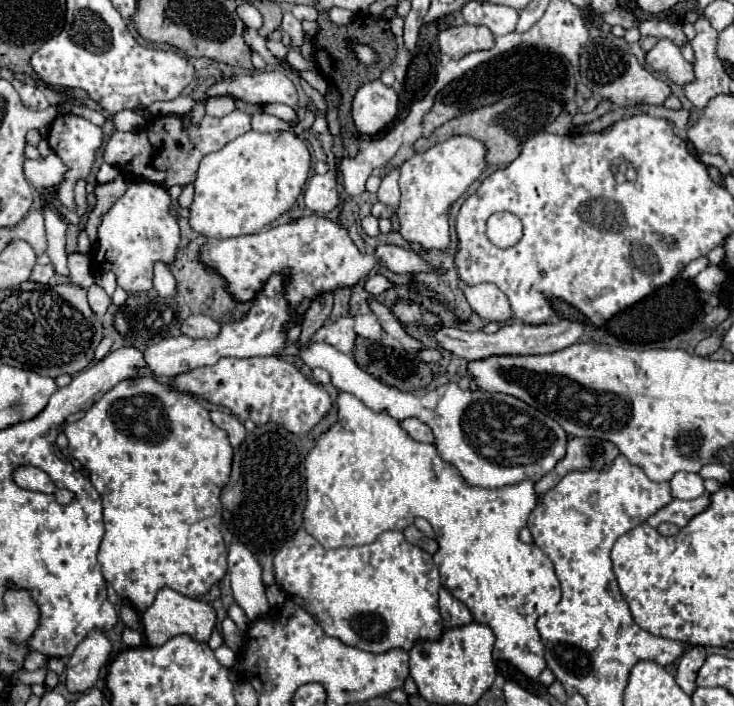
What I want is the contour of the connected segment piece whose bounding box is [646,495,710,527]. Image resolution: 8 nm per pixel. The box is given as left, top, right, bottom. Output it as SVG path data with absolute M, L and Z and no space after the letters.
M702 495L698 499L692 499L692 501L682 501L682 499L672 499L668 505L664 505L662 509L658 509L654 515L648 517L648 525L652 527L658 527L660 523L668 521L668 523L674 523L678 527L684 527L694 515L698 515L700 511L704 511L708 507L710 499L708 495Z

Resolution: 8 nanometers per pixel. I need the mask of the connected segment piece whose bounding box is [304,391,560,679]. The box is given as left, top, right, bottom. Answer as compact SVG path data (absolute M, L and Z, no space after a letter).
M338 391L338 397L336 397L336 405L338 405L338 421L326 431L322 433L318 439L316 439L316 445L310 449L310 453L306 455L306 493L308 493L308 503L306 503L306 511L304 511L304 517L306 517L306 531L324 547L328 549L338 549L338 547L358 547L358 545L368 545L372 543L380 533L388 531L388 529L406 529L408 525L414 523L416 517L424 517L432 523L434 531L436 531L436 537L438 537L438 543L440 543L440 549L438 553L434 555L434 563L438 565L438 571L440 571L440 577L442 577L442 587L448 589L458 601L462 601L476 623L482 623L482 625L488 625L494 635L496 635L496 655L504 661L510 661L512 665L516 665L526 677L530 679L536 679L542 669L546 667L546 661L544 661L544 645L540 641L540 635L538 635L538 629L536 629L536 619L540 615L546 613L546 609L554 609L560 601L560 583L558 583L558 577L554 573L554 565L552 561L534 545L524 545L520 541L520 529L526 527L526 521L528 521L528 515L532 513L532 509L536 507L538 503L538 497L536 497L536 491L534 491L534 483L532 481L524 481L524 483L516 483L512 487L502 487L502 489L484 489L484 487L470 487L460 471L442 461L436 447L434 445L428 445L428 443L418 443L414 441L400 425L398 419L390 417L386 411L378 411L374 413L372 409L368 409L360 399L356 399L354 395L346 393L346 391Z

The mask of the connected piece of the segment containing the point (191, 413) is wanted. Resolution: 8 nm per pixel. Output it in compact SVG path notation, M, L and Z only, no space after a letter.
M142 377L142 379L126 379L120 381L116 387L112 387L102 399L98 399L88 411L86 415L76 421L66 425L64 429L70 445L68 451L74 459L78 459L82 463L82 467L88 469L90 481L96 487L96 491L102 497L102 507L104 507L104 525L106 525L106 533L104 539L100 543L98 549L98 561L102 565L102 575L108 583L112 583L112 587L116 589L116 593L122 599L128 599L140 613L144 613L152 603L156 593L162 587L170 587L186 597L200 597L204 593L210 591L212 585L218 585L222 581L222 577L226 575L226 545L222 539L222 503L220 503L220 491L222 487L228 483L230 479L230 467L232 467L232 445L228 441L228 433L220 427L216 427L208 415L208 411L190 395L190 393L182 393L176 391L174 387L162 385L158 383L154 377Z

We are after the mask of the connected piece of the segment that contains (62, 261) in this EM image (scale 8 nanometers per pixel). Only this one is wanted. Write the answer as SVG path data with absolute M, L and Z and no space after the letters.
M44 209L44 221L46 221L46 235L48 235L48 257L54 265L56 273L62 277L70 277L66 267L66 225L58 219L58 215L52 209Z

